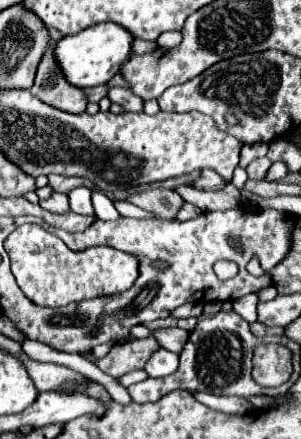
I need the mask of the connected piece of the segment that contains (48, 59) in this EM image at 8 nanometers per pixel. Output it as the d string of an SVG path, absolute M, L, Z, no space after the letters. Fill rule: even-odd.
M52 43L52 47L44 53L42 63L38 65L38 73L36 73L36 81L34 87L30 89L32 95L38 95L38 99L42 99L44 103L62 109L66 113L84 113L86 111L86 93L80 87L74 87L66 81L56 57L54 57L54 47L56 43Z

